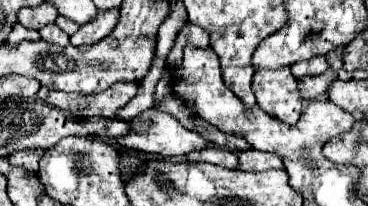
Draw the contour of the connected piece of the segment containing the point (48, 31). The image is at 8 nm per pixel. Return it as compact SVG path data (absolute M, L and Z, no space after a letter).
M56 24L44 26L44 28L40 30L40 36L42 36L42 40L46 40L46 42L50 42L50 44L58 44L58 46L68 46L68 44L70 44L68 34L62 32Z

